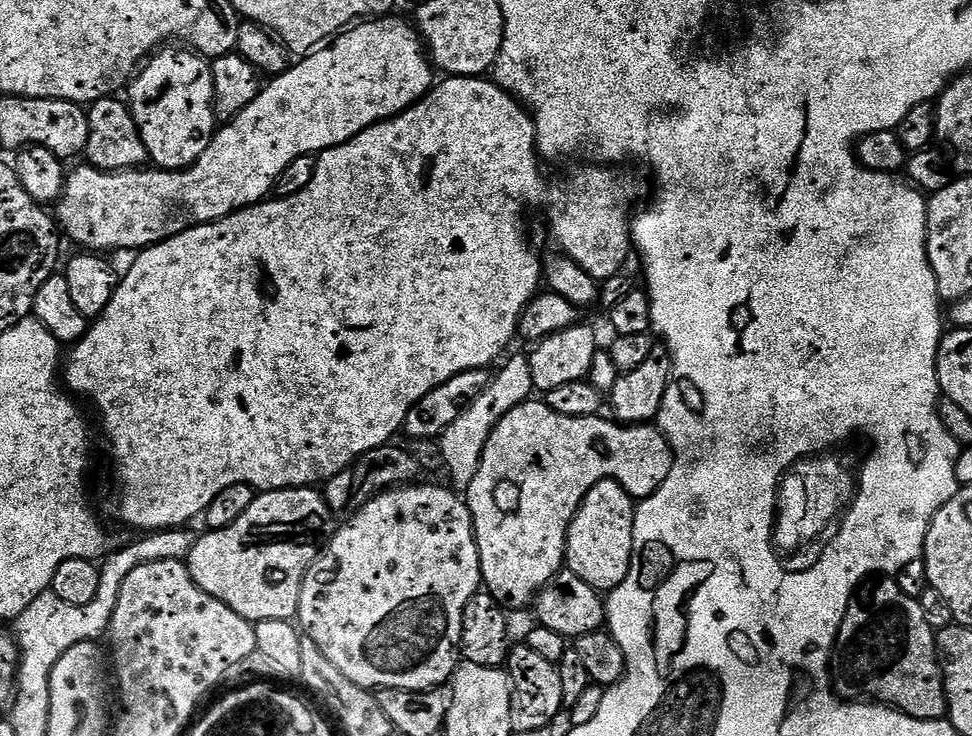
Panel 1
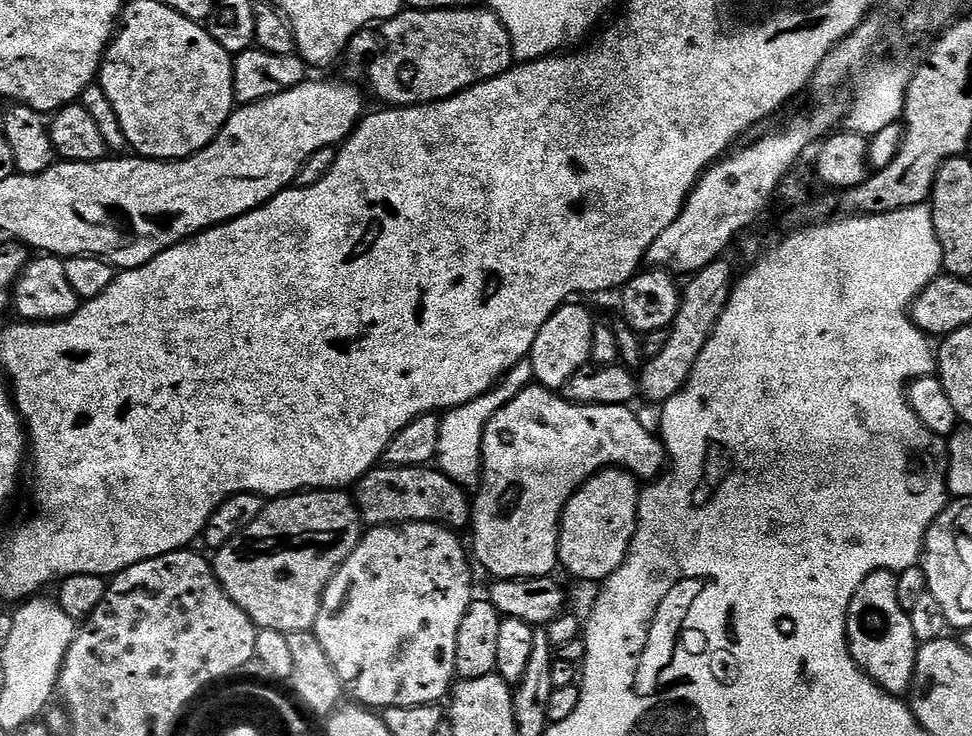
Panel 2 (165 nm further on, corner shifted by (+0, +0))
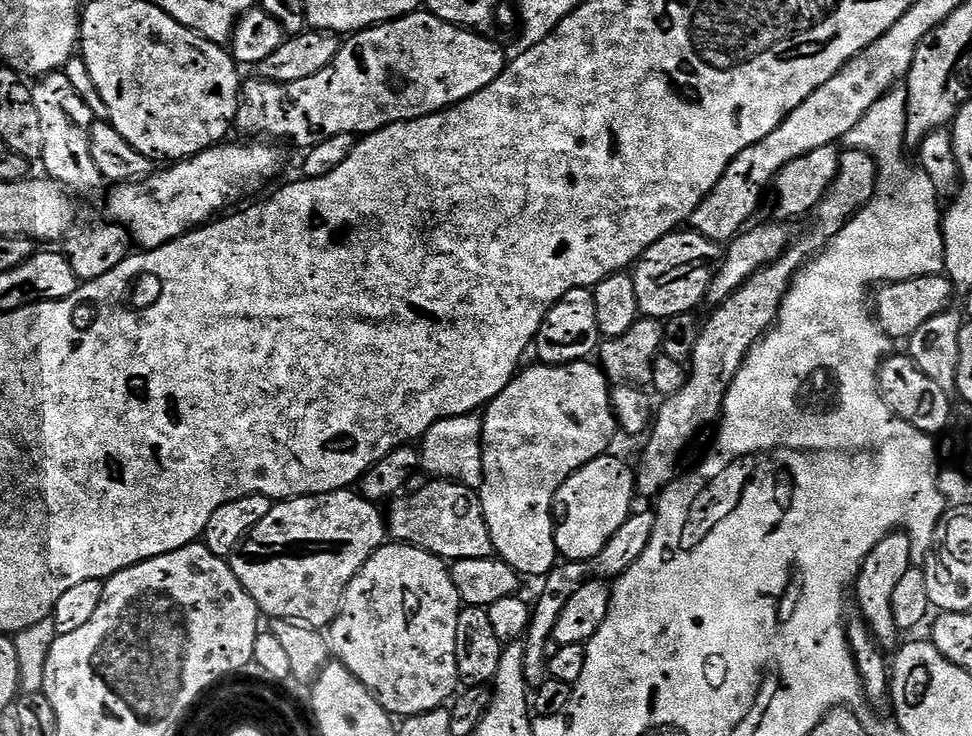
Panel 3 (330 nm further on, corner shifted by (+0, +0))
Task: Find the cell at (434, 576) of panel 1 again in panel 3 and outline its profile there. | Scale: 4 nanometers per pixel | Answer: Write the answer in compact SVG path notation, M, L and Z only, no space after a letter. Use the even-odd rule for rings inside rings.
M385 542L366 566L358 570L350 586L346 586L338 614L326 632L331 655L372 691L374 699L393 718L443 708L457 695L456 684L461 683L456 657L461 607L460 595L445 561L413 544Z

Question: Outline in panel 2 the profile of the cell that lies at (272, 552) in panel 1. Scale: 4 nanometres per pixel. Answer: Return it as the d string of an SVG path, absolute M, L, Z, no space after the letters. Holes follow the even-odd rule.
M305 490L291 496L277 496L264 505L262 514L226 546L215 549L214 567L220 585L228 597L254 621L257 629L282 633L313 631L322 602L322 594L332 575L350 558L362 535L360 512L356 501L344 490Z

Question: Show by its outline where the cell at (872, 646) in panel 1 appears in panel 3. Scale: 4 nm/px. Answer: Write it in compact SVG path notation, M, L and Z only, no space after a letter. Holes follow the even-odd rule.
M903 530L891 532L886 538L882 538L882 542L878 542L878 546L874 546L874 550L870 550L866 562L856 575L854 593L856 592L856 604L860 607L859 615L868 624L873 638L884 650L895 649L902 636L894 622L894 590L906 570L914 567L912 547L914 541L909 533Z

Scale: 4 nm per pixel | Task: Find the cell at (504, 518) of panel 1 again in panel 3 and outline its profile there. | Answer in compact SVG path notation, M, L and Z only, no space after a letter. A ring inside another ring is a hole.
M579 360L573 364L533 364L533 368L517 371L506 390L495 396L483 413L484 478L478 495L495 555L521 577L543 578L558 563L556 529L552 518L556 491L566 478L570 478L570 474L611 449L608 447L618 436L618 425L612 412L610 381L601 372L599 363Z

